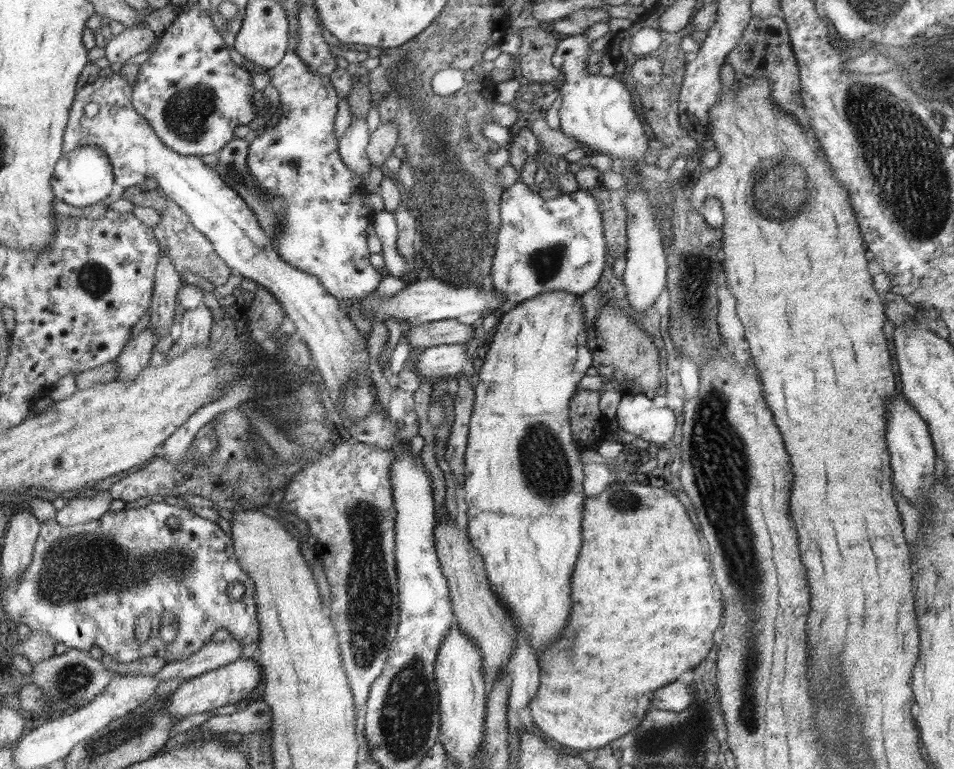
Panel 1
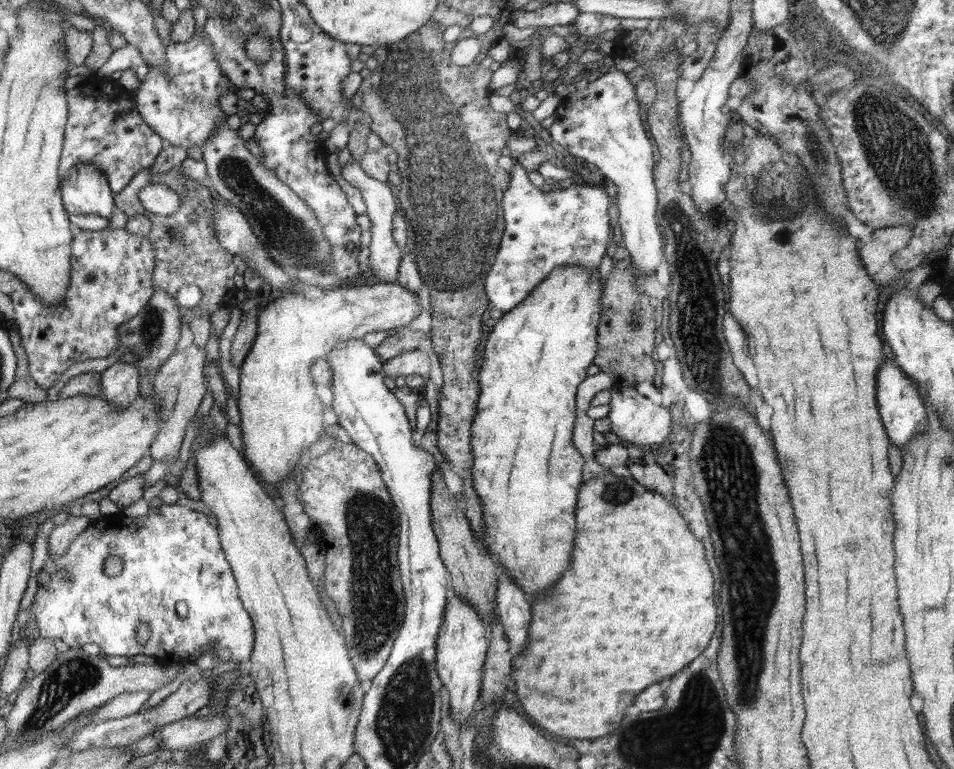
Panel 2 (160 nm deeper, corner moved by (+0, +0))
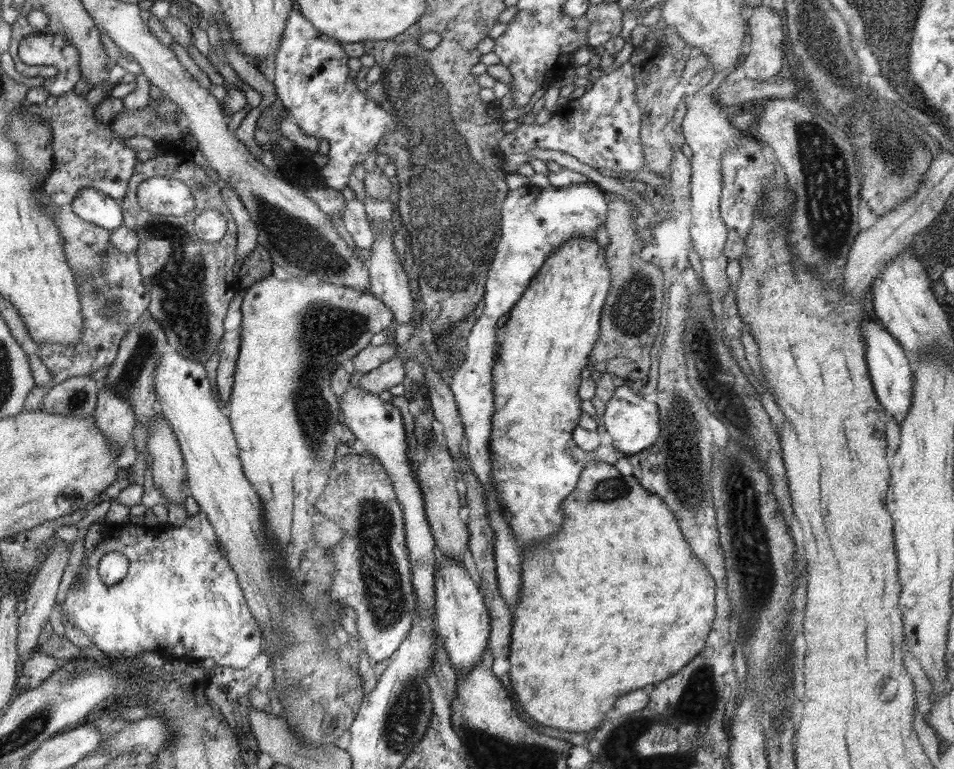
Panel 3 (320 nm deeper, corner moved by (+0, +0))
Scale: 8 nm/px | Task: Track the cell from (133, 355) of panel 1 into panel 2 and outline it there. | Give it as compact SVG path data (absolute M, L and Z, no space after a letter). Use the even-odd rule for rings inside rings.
M117 361L105 371L101 372L100 386L101 396L106 397L111 401L113 408L128 408L140 395L140 386L138 381L140 380L140 368L136 364L124 363Z

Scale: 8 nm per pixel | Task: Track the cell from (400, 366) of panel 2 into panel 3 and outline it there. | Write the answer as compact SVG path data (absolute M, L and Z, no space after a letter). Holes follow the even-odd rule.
M396 356L378 368L359 377L359 387L372 394L380 394L406 378L405 364Z

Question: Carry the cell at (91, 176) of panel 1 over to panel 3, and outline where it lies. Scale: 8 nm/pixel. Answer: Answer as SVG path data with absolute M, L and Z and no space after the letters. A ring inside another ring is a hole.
M84 189L70 204L76 214L91 224L108 231L123 227L123 210L120 201L113 200L98 189Z

